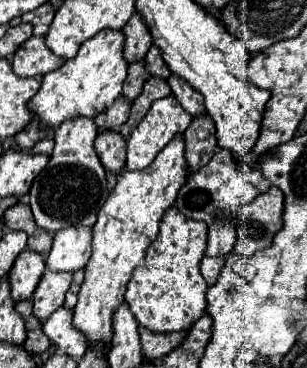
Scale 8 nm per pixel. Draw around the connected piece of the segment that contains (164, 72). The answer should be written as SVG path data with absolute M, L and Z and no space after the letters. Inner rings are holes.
M152 46L144 58L146 62L146 70L150 76L156 76L156 78L164 78L168 80L170 78L170 70L168 66L164 66L164 60L160 58L160 50L156 50L156 46Z

